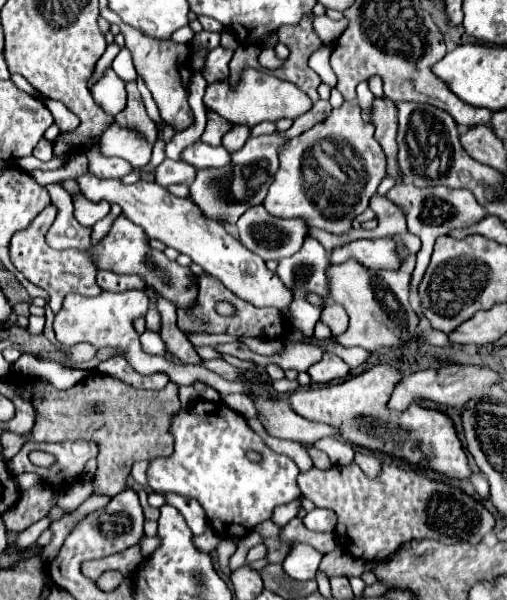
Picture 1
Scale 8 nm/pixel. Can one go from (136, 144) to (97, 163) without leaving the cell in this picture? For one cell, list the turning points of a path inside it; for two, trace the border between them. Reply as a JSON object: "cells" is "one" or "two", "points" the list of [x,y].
{"cells":"two","points":[[99,143],[101,152],[104,155],[124,159],[125,162],[130,163],[133,170]]}

